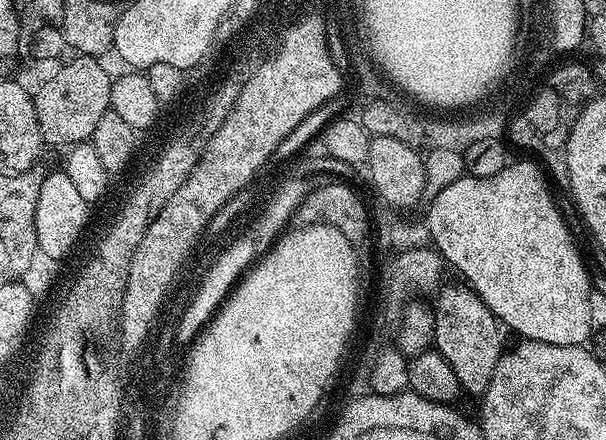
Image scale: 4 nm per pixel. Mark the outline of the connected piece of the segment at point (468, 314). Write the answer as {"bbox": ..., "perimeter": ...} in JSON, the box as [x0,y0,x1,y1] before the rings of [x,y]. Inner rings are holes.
{"bbox":[434,286,505,398],"perimeter":[[[467,286],[459,287],[441,287],[435,297],[437,300],[436,304],[434,303],[436,314],[434,348],[442,354],[442,358],[446,358],[446,362],[450,362],[454,374],[458,374],[461,389],[467,395],[469,392],[473,398],[479,398],[490,386],[494,366],[498,366],[500,357],[505,351],[505,333],[502,331],[500,321],[486,306],[486,302],[482,302],[477,292]]]}

